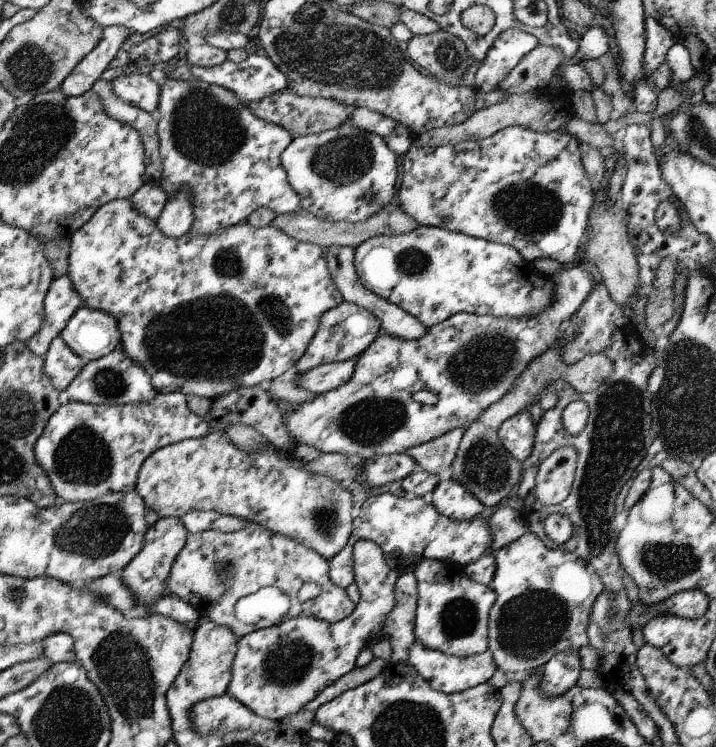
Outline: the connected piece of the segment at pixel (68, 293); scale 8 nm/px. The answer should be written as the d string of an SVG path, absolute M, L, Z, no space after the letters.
M66 275L55 279L43 303L43 327L26 342L30 351L44 358L51 343L81 307L82 302L72 281Z

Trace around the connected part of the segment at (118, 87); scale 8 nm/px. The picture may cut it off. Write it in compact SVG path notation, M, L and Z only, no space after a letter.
M131 74L113 81L113 91L125 101L156 114L160 100L160 86L153 74Z

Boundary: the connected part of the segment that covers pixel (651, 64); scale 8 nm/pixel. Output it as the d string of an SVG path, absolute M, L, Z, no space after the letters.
M645 18L645 54L644 61L647 68L654 71L665 62L669 49L680 41L680 38L662 26L660 22L650 18Z

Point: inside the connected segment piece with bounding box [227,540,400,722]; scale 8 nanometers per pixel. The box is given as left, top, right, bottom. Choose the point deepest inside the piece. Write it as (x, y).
(278, 670)

